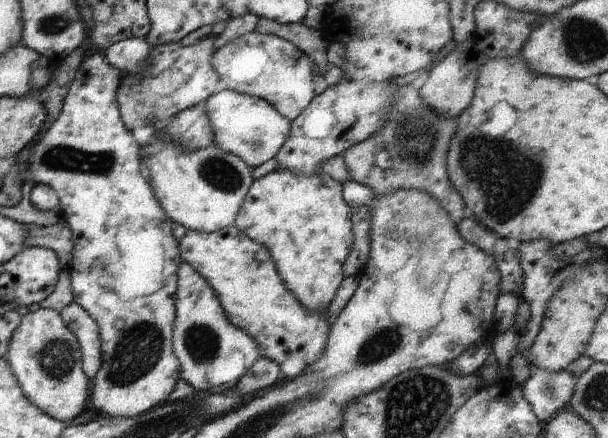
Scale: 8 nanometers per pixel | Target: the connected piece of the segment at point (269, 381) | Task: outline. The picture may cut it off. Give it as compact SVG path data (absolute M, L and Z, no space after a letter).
M259 357L238 379L234 389L239 394L245 395L251 391L261 391L261 389L273 387L275 383L280 383L283 380L280 367L273 360Z

